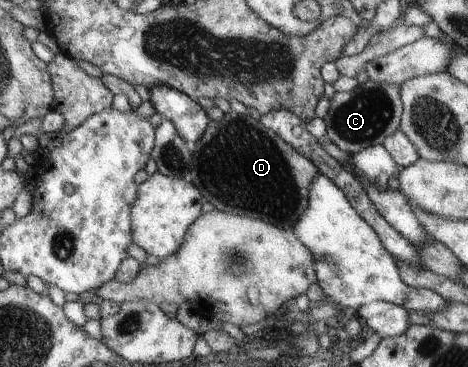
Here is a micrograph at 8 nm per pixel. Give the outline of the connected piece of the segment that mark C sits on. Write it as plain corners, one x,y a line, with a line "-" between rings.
371,79
349,92
337,91
330,103
329,111
323,119
326,124
326,136
349,155
381,145
387,136
400,128
404,111
400,85

